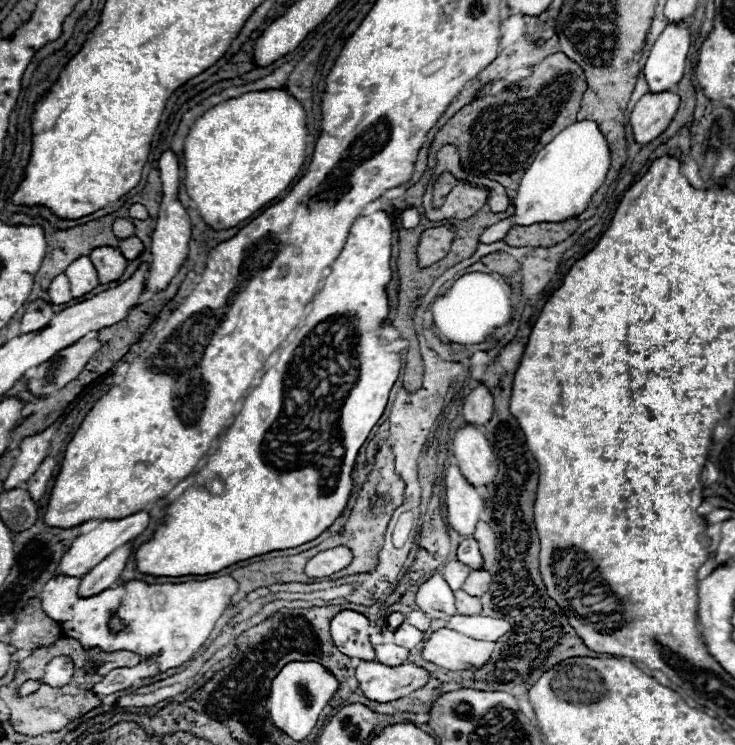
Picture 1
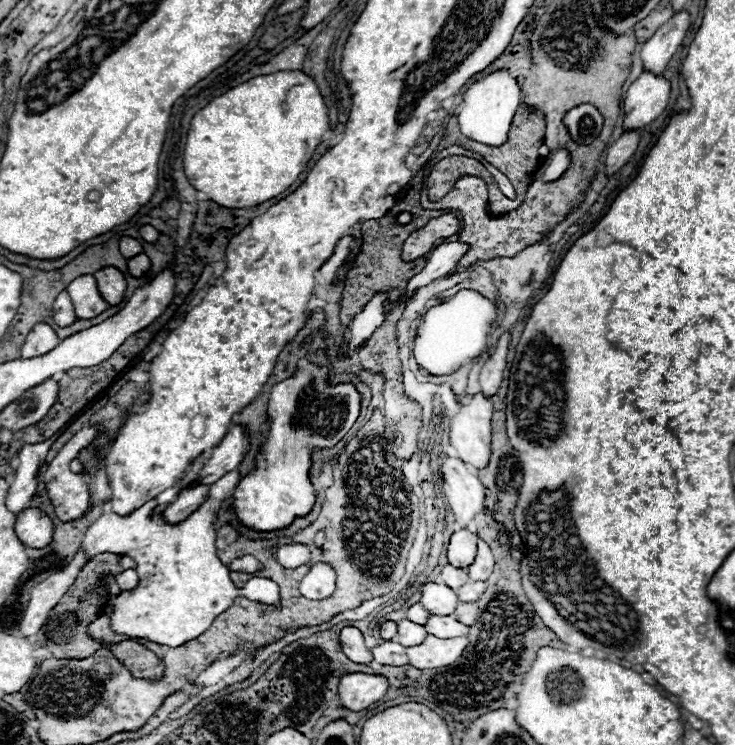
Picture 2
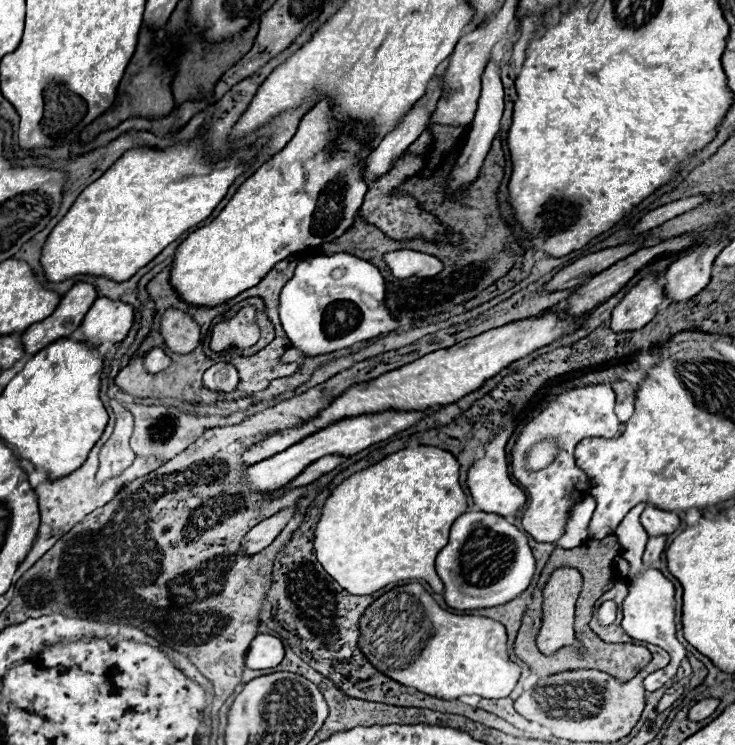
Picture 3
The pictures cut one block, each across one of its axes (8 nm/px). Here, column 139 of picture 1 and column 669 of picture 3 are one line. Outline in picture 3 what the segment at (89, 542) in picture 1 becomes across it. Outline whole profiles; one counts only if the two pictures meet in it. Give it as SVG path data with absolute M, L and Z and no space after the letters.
M648 506L640 516L642 526L646 528L648 536L668 536L680 528L680 518L674 512L664 512L658 508Z

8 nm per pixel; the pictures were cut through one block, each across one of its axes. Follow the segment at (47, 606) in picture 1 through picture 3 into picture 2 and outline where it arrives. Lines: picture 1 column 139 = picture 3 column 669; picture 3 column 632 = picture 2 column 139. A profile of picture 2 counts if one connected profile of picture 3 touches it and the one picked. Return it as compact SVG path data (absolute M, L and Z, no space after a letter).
M235 470L210 485L210 500L206 500L190 518L186 518L184 522L180 522L176 526L164 524L162 514L150 518L150 512L156 506L156 500L150 500L150 502L146 502L146 506L140 506L138 510L134 510L128 516L120 516L116 512L102 514L86 530L84 542L82 542L82 550L86 556L96 556L106 550L110 550L114 554L126 554L126 556L134 558L136 570L140 574L140 582L134 590L120 590L110 574L102 574L96 582L96 586L102 590L98 594L98 598L102 600L100 612L110 618L110 628L116 634L124 634L124 636L132 636L132 638L146 638L156 644L178 648L178 646L186 644L188 640L194 640L200 634L204 634L212 626L214 618L218 614L222 614L224 610L228 610L232 606L234 598L240 596L240 590L230 580L230 570L220 562L220 558L216 554L216 546L214 546L214 542L216 542L216 530L214 530L216 512L220 510L222 502L232 494L240 477L240 472Z

